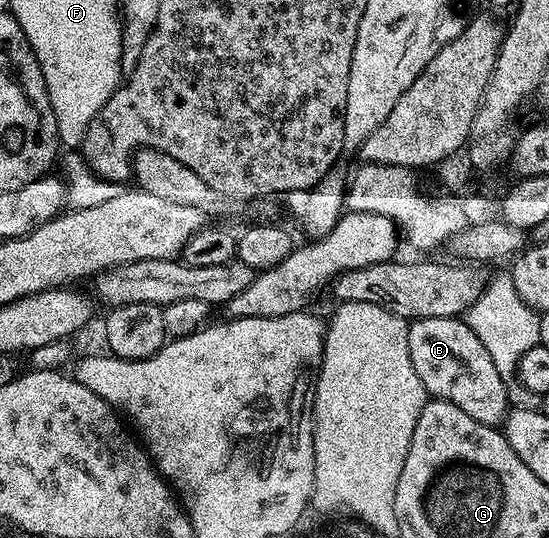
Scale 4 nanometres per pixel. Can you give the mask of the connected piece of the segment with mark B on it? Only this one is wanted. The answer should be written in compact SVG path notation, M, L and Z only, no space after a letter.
M457 317L418 318L408 326L408 346L410 347L410 363L414 363L414 371L418 379L422 379L422 387L429 398L437 401L449 401L454 407L462 407L470 419L478 419L478 423L499 426L510 412L510 389L507 389L506 378L498 373L490 354L479 342L478 336L470 329L464 319Z

